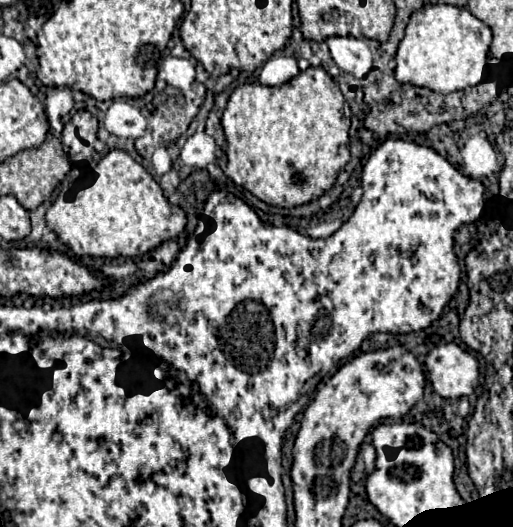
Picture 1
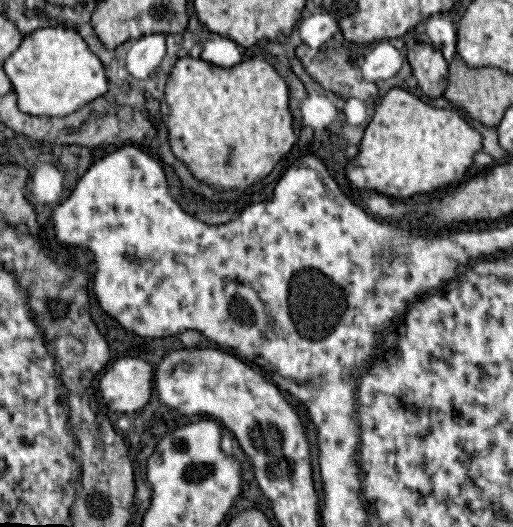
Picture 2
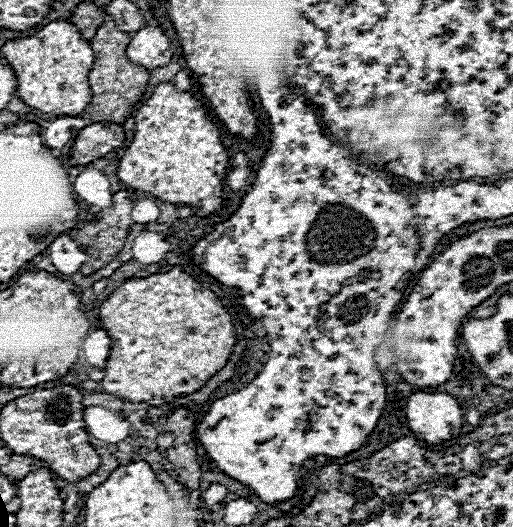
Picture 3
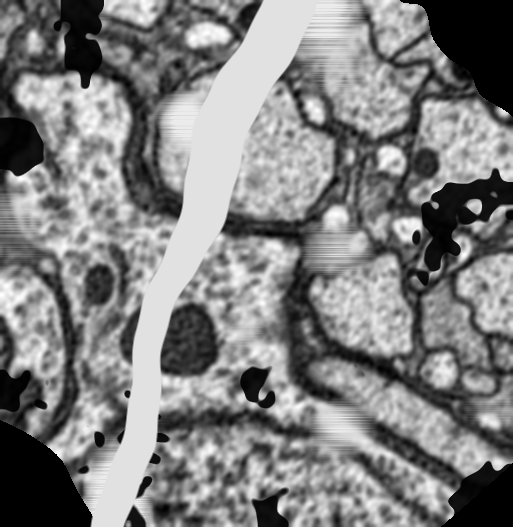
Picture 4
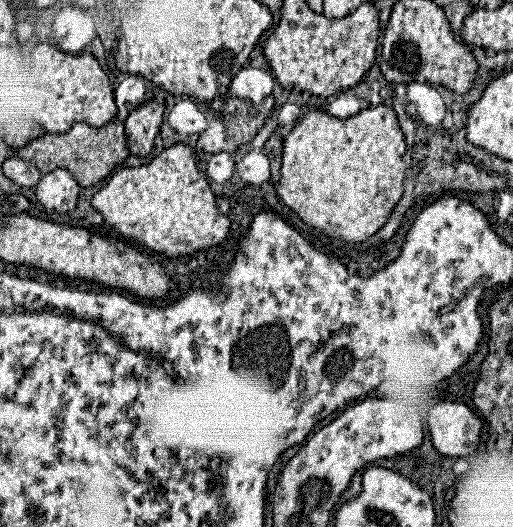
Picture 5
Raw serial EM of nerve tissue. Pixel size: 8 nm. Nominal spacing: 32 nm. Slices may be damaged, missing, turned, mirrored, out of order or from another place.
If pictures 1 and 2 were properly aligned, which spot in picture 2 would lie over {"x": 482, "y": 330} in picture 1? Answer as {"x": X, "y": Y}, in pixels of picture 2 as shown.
{"x": 86, "y": 354}

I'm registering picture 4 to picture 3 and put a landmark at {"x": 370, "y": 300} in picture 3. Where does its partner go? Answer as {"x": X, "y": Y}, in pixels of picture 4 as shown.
{"x": 91, "y": 301}

